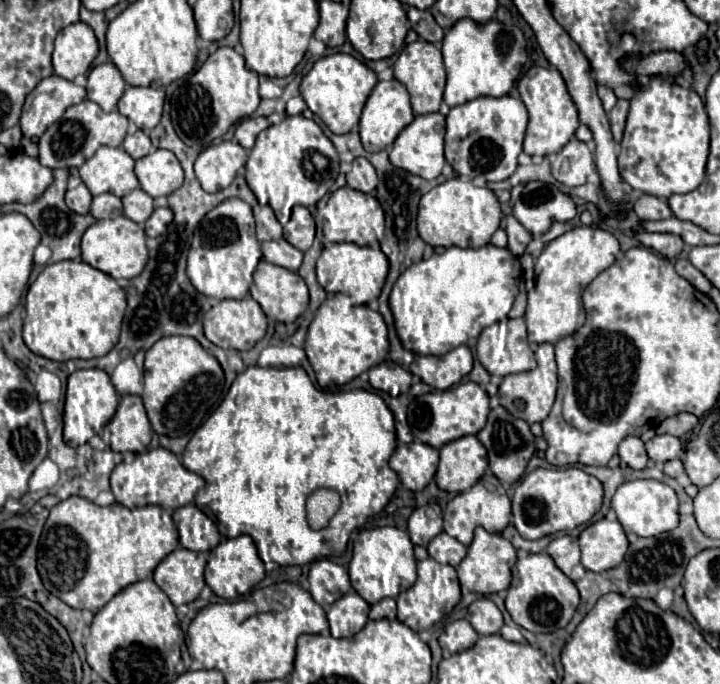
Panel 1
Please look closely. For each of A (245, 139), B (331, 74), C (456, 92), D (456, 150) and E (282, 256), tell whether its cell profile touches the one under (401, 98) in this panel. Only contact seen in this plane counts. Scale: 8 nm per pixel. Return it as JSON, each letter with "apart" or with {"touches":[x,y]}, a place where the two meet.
{"A":"apart","B":{"touches":[365,102]},"C":"apart","D":"apart","E":"apart"}

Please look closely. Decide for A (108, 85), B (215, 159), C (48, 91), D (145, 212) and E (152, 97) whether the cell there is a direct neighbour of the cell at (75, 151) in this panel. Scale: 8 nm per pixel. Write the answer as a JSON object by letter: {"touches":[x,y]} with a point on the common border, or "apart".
{"A":{"touches":[99,105]},"B":"apart","C":{"touches":[61,116]},"D":"apart","E":{"touches":[123,115]}}

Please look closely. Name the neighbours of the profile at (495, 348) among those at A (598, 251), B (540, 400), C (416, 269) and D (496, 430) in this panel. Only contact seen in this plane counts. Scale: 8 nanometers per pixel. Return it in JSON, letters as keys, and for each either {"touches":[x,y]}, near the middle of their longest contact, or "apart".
{"A":{"touches":[526,332]},"B":{"touches":[524,371]},"C":{"touches":[490,325]},"D":"apart"}

